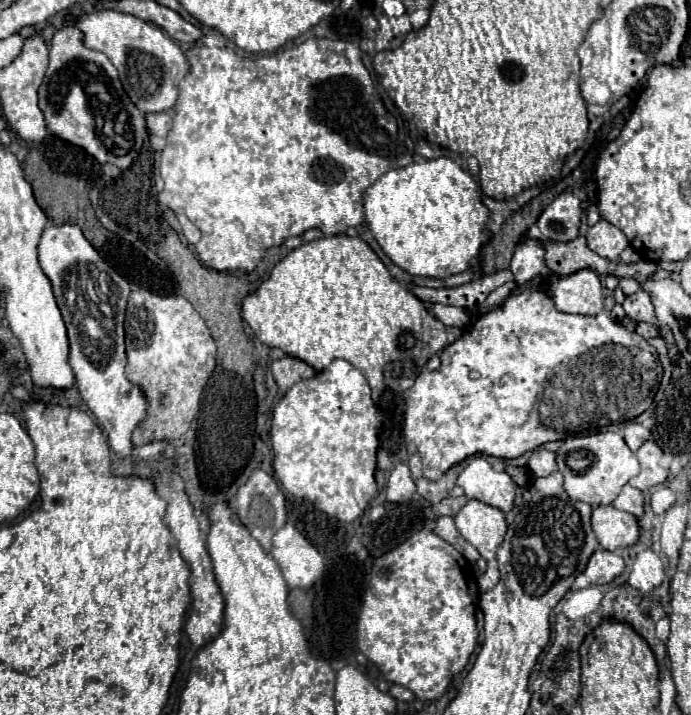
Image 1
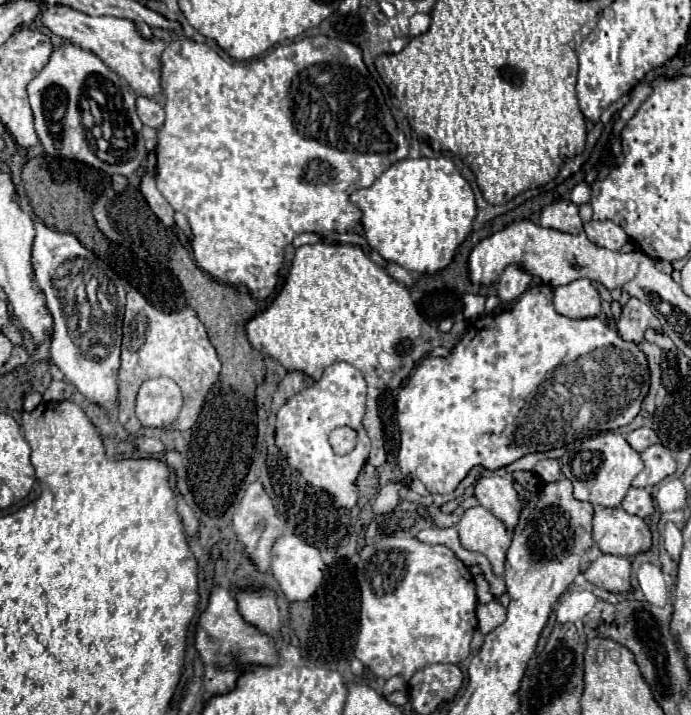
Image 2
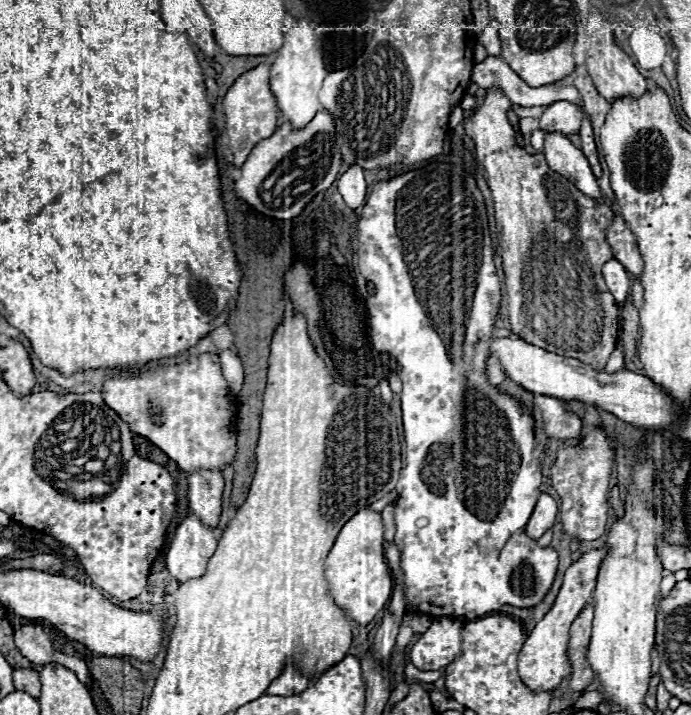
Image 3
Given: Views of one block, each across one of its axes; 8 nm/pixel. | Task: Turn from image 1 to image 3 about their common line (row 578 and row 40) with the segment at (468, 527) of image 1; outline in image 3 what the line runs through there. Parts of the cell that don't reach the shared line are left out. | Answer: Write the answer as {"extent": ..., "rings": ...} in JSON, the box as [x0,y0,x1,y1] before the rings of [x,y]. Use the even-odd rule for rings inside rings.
{"extent":[478,22,500,56],"rings":[[[490,22],[484,32],[480,34],[478,42],[488,50],[490,56],[500,56],[500,40],[498,40],[498,28],[496,22]]]}

